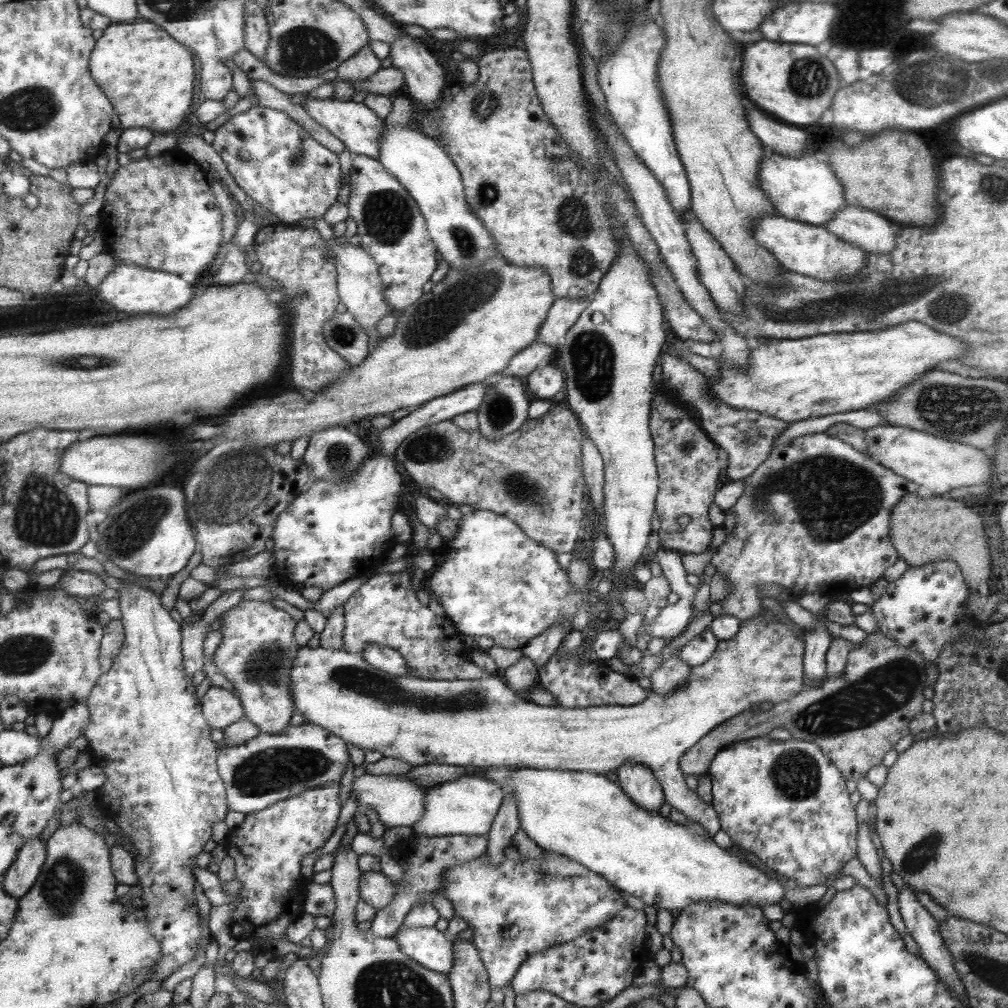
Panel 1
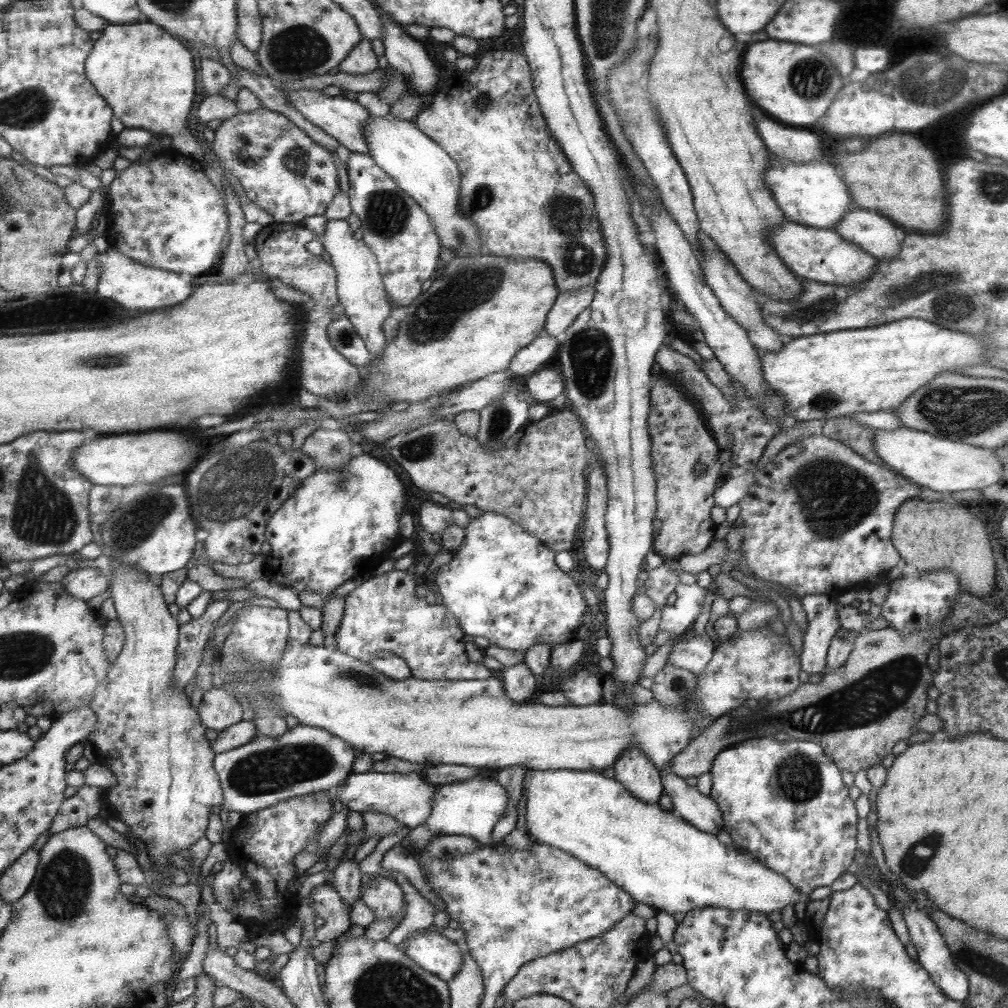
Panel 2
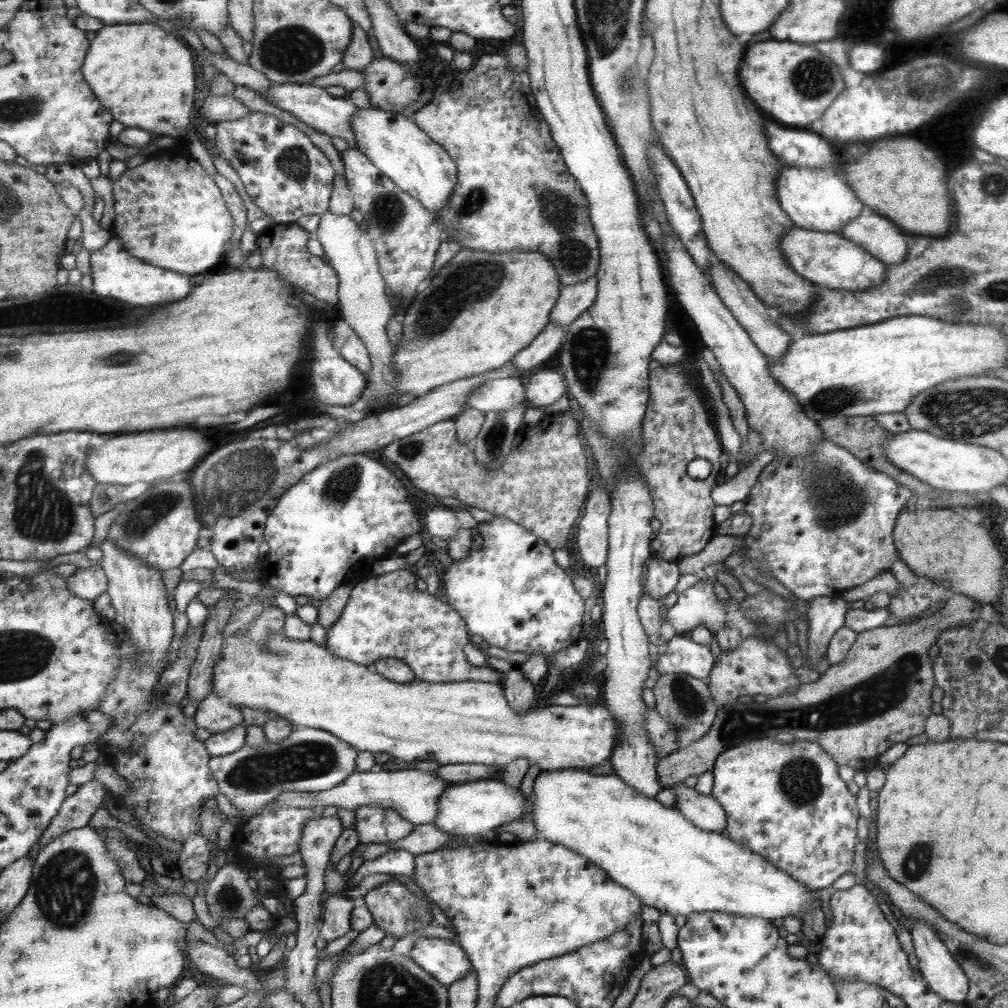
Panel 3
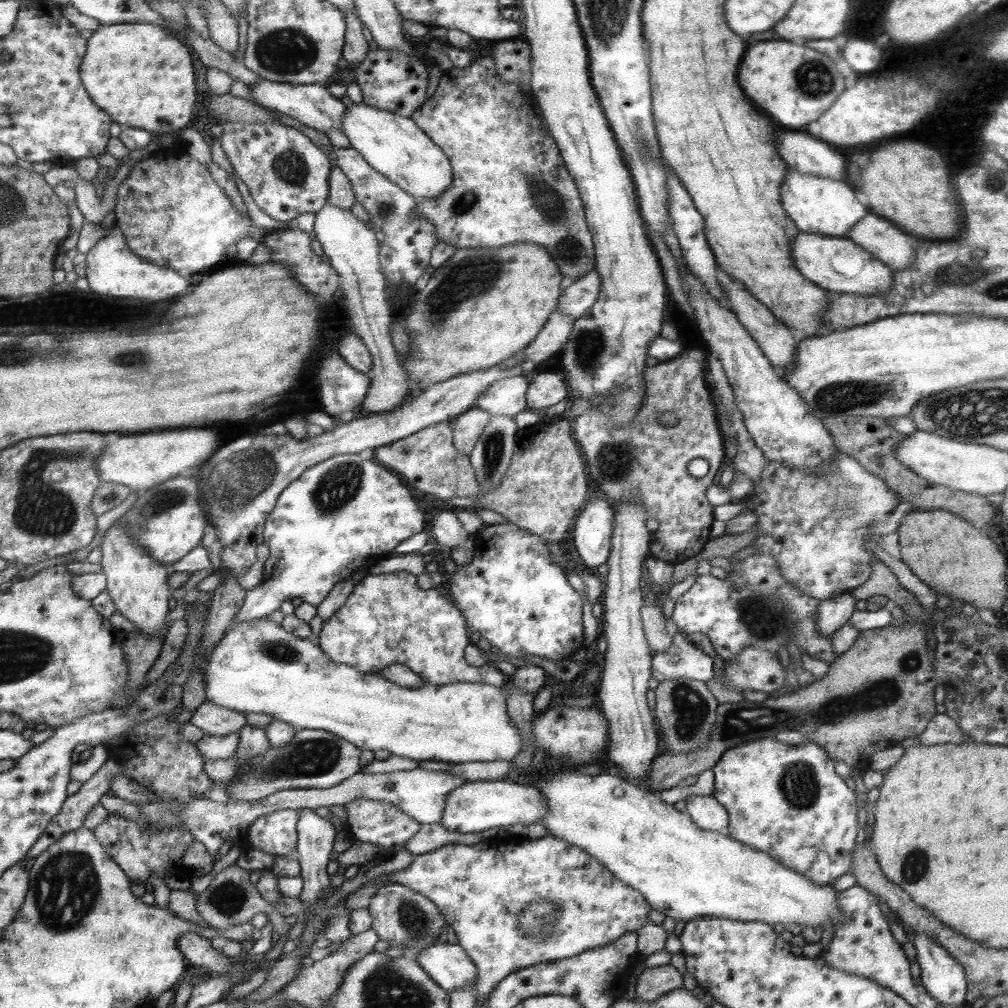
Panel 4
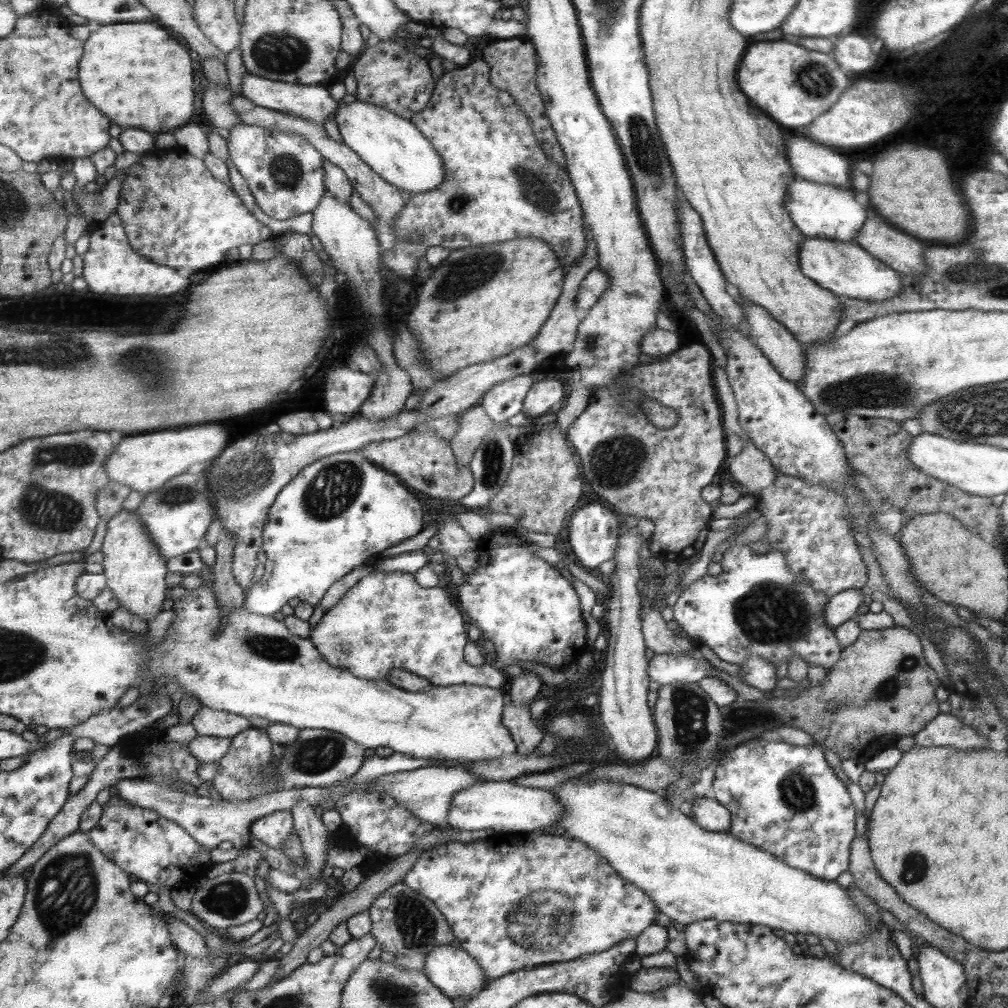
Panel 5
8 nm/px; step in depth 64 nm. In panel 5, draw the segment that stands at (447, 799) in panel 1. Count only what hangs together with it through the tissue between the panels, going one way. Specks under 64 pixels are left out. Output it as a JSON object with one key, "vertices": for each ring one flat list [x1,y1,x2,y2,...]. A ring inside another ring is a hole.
{"vertices":[[483,781,453,796,448,825,458,831,492,828,498,834,531,833,557,826,562,814,564,807,552,791,518,786,513,781]]}

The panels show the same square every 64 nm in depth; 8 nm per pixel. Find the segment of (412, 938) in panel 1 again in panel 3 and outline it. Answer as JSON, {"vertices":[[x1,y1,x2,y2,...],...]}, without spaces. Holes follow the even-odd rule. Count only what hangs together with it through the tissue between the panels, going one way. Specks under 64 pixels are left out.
{"vertices":[[419,938,408,956,447,988,462,980,473,968,467,951,448,939]]}

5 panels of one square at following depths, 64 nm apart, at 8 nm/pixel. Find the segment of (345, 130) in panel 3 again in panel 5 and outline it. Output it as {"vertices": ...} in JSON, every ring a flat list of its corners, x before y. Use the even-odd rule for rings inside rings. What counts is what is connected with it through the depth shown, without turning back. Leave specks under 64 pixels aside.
{"vertices":[[246,73,239,86,241,95,244,98,251,99,252,102,270,110,277,110,281,113,291,114,304,118,304,120,314,121,319,125,325,123,326,118,335,118,338,113,339,103,331,97,331,91,328,87,322,85,297,85,292,83,274,82,267,78]]}

